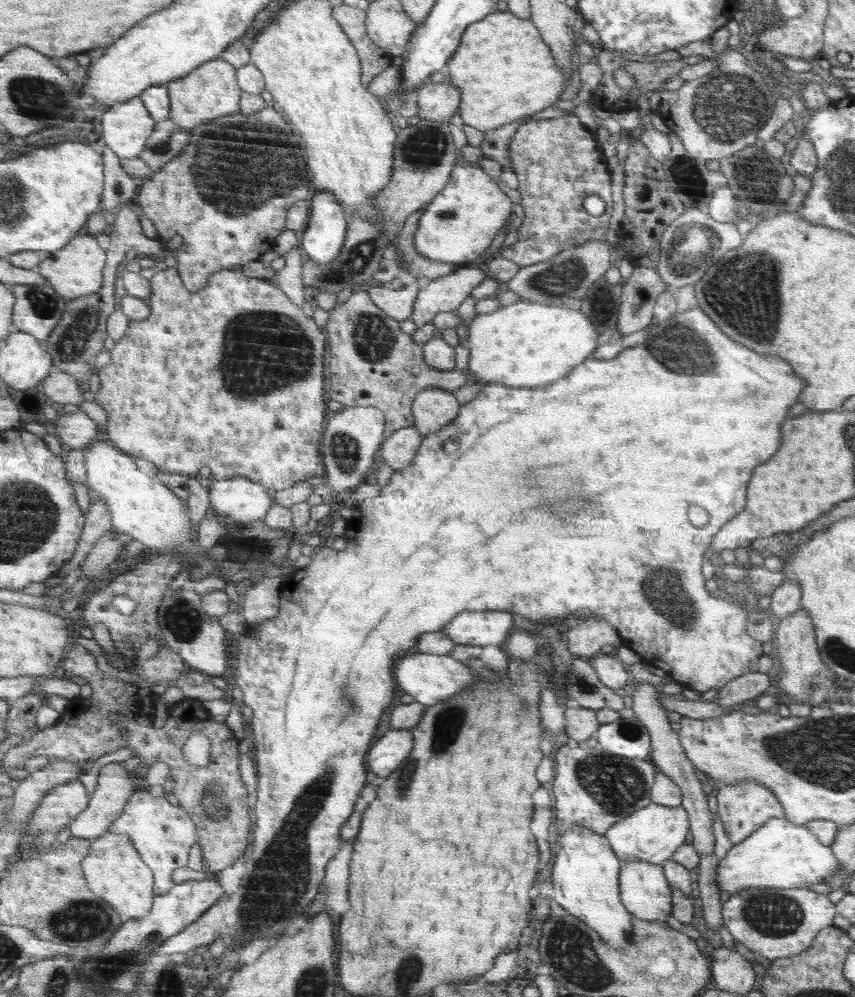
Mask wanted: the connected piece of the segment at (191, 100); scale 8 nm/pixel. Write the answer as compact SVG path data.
M220 58L199 66L188 77L173 81L169 84L171 118L180 126L192 131L208 121L234 114L234 112L238 113L238 110L242 110L238 108L238 100L242 100L240 94L243 92L239 84L236 84L237 76L238 69L227 60Z

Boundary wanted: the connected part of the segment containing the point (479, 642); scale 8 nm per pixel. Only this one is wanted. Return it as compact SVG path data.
M503 610L463 612L442 631L456 645L484 647L489 644L501 646L516 626L512 613Z

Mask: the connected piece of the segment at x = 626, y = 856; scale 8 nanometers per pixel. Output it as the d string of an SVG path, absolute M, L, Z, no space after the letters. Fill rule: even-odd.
M650 803L631 816L616 822L604 836L611 843L620 862L648 861L652 864L662 865L671 858L679 846L684 845L690 830L690 816L682 805L669 807Z

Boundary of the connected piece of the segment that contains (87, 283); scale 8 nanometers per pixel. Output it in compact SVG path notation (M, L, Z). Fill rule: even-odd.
M94 235L76 237L70 245L52 253L38 268L40 274L48 278L49 283L69 300L80 299L100 293L105 286L105 274L109 251L104 250Z

